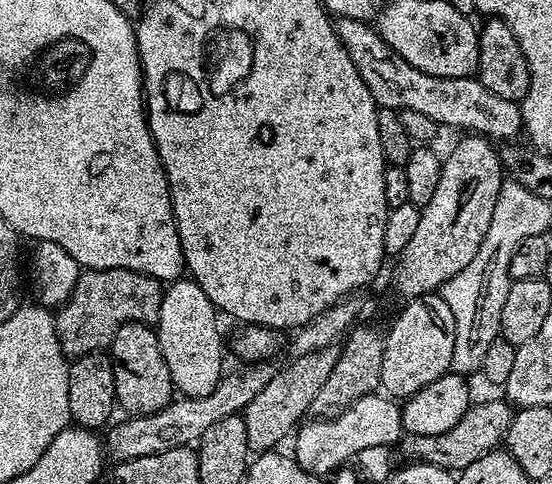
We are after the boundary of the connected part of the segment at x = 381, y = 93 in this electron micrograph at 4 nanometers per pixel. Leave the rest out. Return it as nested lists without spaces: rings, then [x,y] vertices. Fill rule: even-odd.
[[[343,18],[336,23],[337,37],[345,46],[349,59],[355,64],[357,75],[371,92],[378,107],[389,112],[410,110],[427,116],[438,127],[453,126],[465,128],[467,132],[486,137],[490,141],[512,141],[521,128],[519,119],[521,107],[518,103],[497,97],[489,89],[483,88],[480,79],[474,77],[457,78],[431,76],[411,68],[407,60],[381,39],[380,34],[368,21],[359,18]]]

